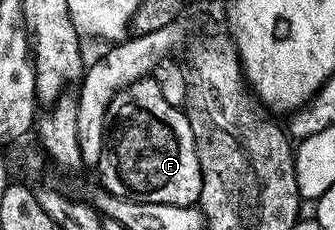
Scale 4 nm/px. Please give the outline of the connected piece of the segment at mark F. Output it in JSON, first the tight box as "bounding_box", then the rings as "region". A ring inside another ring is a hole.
{"bounding_box":[96,76,201,206],"region":[[[151,76],[140,78],[125,90],[119,90],[105,112],[103,152],[96,169],[101,173],[100,185],[115,197],[140,202],[192,206],[201,201],[201,169],[195,152],[195,136],[191,136],[189,115],[180,106],[172,106]]]}

